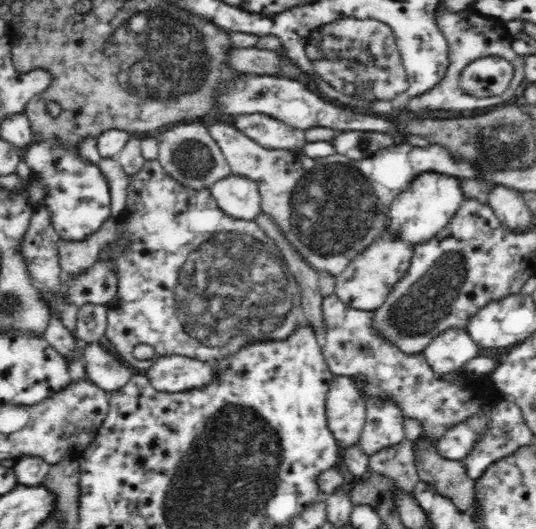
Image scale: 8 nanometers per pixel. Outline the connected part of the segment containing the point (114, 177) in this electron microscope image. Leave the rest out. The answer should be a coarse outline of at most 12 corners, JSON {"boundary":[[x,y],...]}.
{"boundary":[[116,158],[97,166],[108,182],[111,216],[126,207],[129,177]]}

